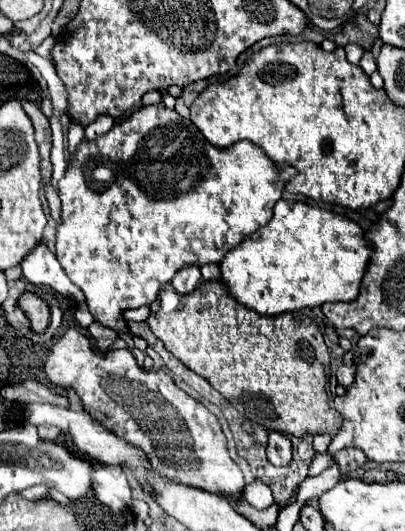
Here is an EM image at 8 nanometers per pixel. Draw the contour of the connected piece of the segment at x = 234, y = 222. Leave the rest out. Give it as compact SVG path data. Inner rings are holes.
M163 102L159 104L151 104L151 106L143 106L139 108L137 112L133 112L127 120L121 120L117 122L107 134L101 134L97 136L93 142L83 138L81 144L77 146L77 150L69 156L69 162L67 162L67 170L65 170L65 176L59 180L59 198L61 198L61 222L57 226L57 242L55 242L55 252L57 252L57 260L63 268L63 272L69 276L69 280L81 288L81 292L85 294L85 302L89 306L89 312L93 314L93 318L119 332L119 334L129 334L137 348L145 348L147 342L139 336L135 336L129 326L127 326L127 320L123 318L123 312L129 310L129 308L139 308L139 306L145 306L145 304L151 304L157 294L159 294L159 288L167 282L171 282L171 278L183 268L183 266L203 266L203 264L219 264L225 254L229 250L233 250L237 244L241 244L241 240L245 236L249 236L251 232L255 232L257 228L265 226L269 220L271 220L271 214L273 214L273 206L275 202L281 198L283 194L283 188L287 184L289 178L293 178L297 174L297 170L289 164L277 164L273 162L265 152L263 148L259 148L257 144L249 142L249 140L241 140L237 144L231 144L229 148L217 148L217 146L211 146L205 136L191 124L191 120L179 116L175 110L169 110L163 106Z

